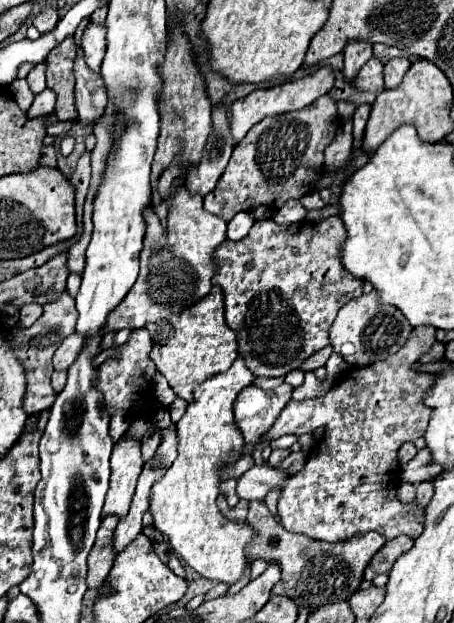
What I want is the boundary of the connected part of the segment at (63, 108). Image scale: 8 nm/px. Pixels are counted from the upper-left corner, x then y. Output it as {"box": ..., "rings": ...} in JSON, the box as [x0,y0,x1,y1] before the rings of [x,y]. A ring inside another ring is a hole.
{"box":[46,38,78,120],"rings":[[[66,38],[60,46],[54,46],[46,58],[46,82],[48,88],[56,94],[56,116],[58,120],[76,120],[76,106],[74,106],[74,58],[76,58],[78,44],[74,38]]]}

